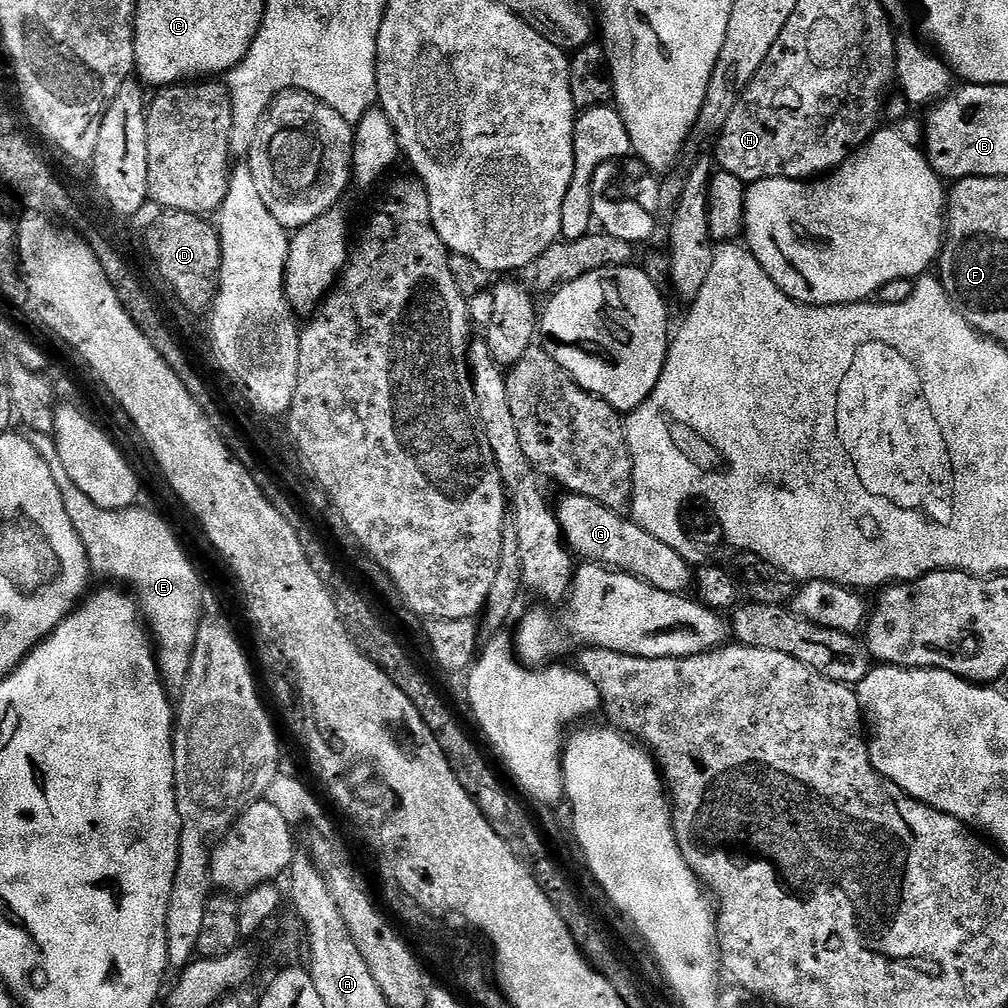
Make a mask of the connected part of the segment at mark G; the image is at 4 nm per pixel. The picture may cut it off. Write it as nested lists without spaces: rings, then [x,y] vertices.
[[[564,494],[560,504],[558,500],[558,515],[564,537],[577,557],[629,572],[666,594],[682,596],[693,591],[694,568],[689,560],[627,515],[575,494]]]

